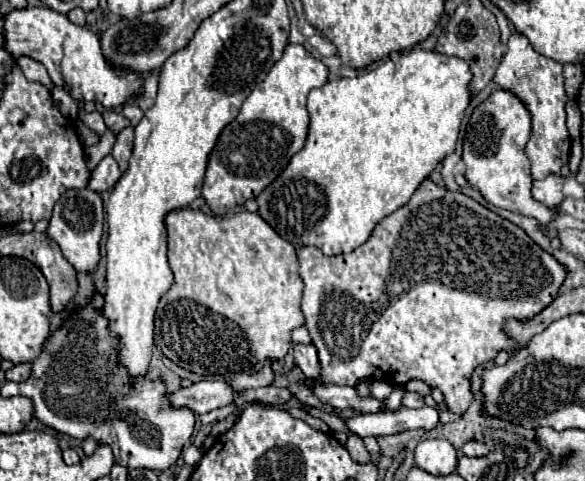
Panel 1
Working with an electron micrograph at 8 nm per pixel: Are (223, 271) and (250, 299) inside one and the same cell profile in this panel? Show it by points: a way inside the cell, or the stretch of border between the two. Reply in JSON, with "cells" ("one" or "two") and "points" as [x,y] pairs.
{"cells":"one","points":[[229,289]]}

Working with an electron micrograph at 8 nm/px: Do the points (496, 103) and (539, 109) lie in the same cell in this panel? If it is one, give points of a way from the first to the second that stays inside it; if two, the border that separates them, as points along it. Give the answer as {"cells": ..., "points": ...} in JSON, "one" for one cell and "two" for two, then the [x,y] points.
{"cells":"two","points":[[498,88],[512,93],[530,112],[532,122],[531,135],[525,148],[525,154],[530,160],[532,179],[535,180]]}

